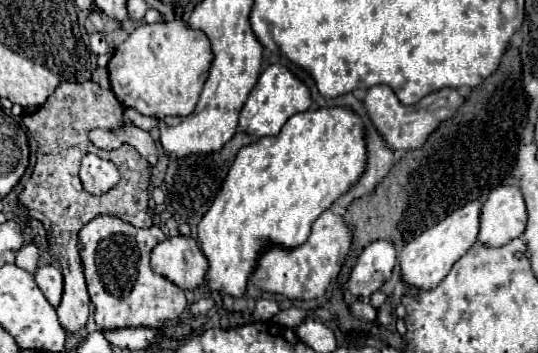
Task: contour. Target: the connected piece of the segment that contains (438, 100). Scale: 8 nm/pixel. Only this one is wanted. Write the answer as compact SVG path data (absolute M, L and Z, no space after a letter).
M385 85L371 87L363 99L363 105L365 105L365 111L367 111L371 123L375 125L379 135L387 141L387 147L391 151L421 147L427 141L427 137L439 127L439 121L445 121L447 117L451 117L451 113L455 113L455 109L461 103L463 103L463 99L455 89L441 89L437 93L423 97L419 103L405 107L399 103L395 93L391 93L391 89L387 89Z

